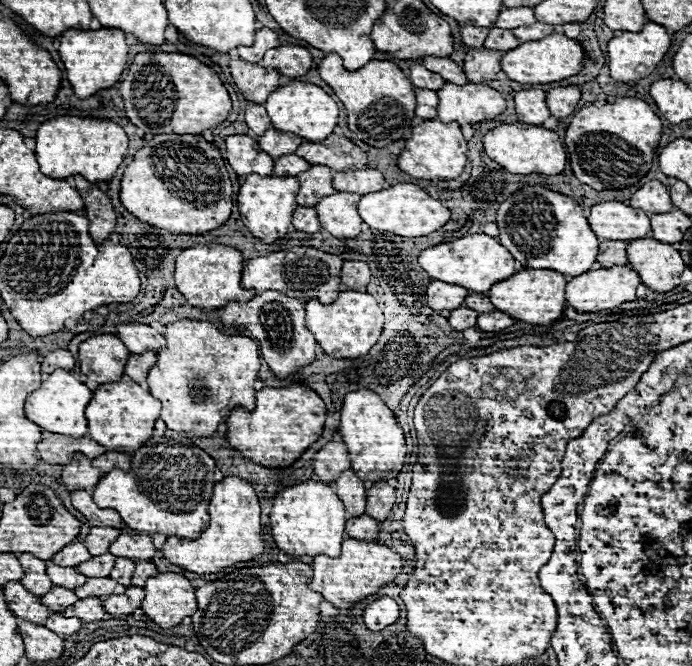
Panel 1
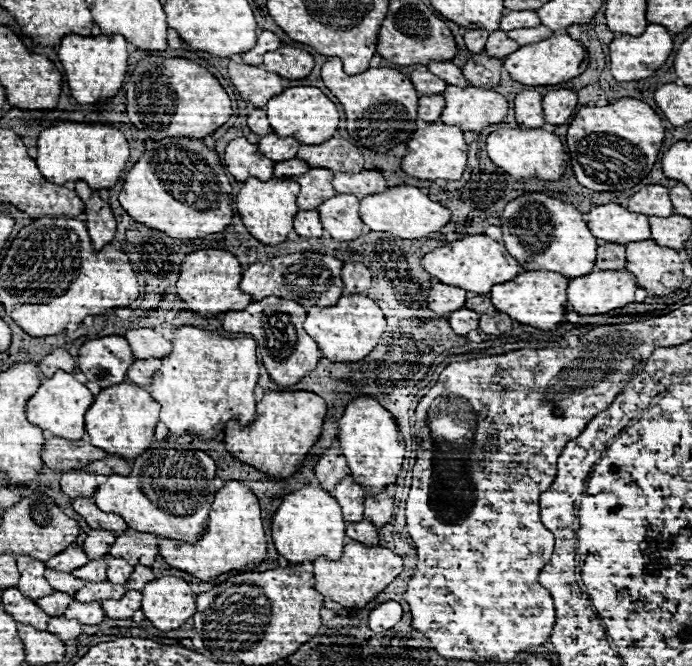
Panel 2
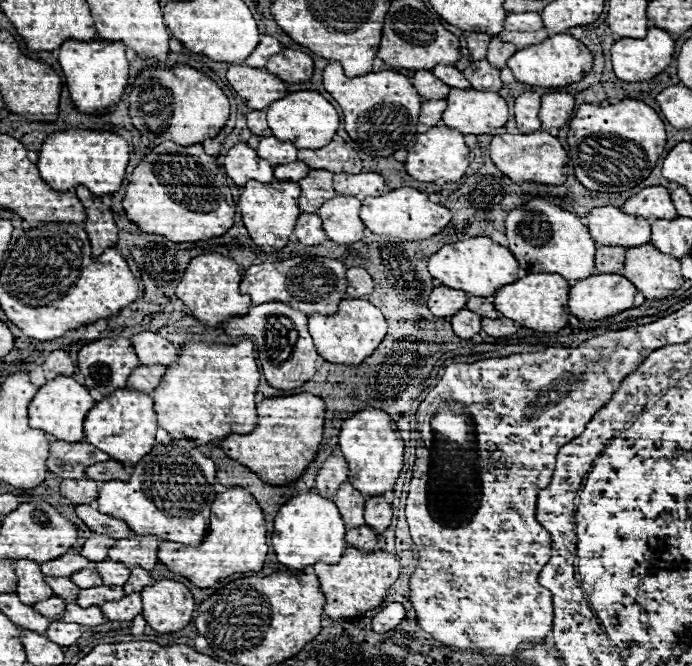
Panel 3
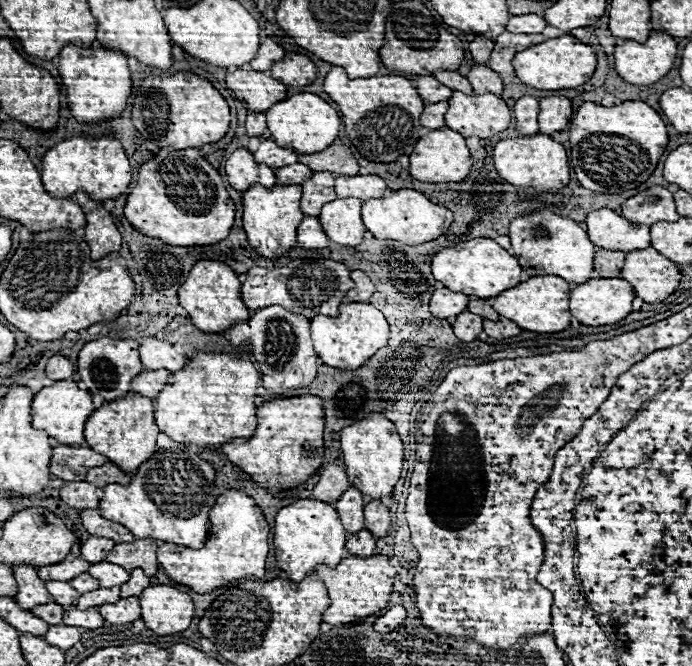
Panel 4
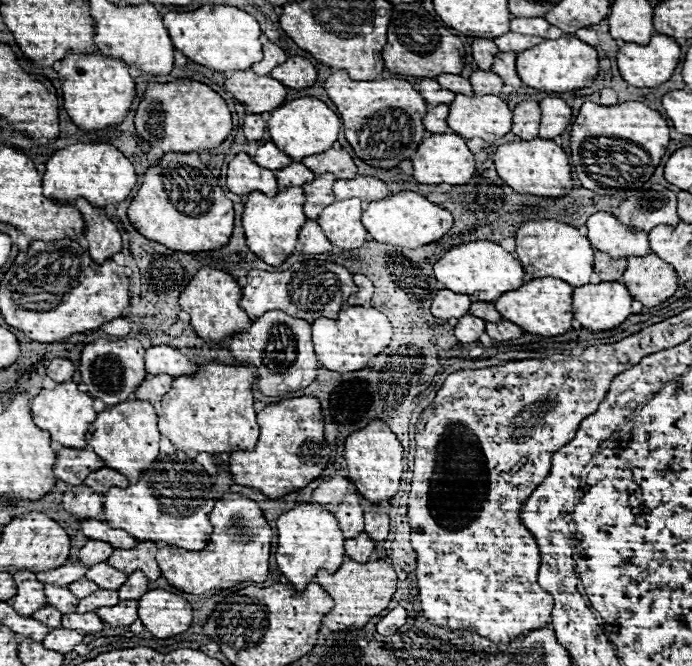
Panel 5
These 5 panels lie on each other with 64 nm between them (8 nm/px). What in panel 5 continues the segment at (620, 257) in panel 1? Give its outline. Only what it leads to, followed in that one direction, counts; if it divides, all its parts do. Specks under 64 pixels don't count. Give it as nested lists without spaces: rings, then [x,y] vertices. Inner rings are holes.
[[[596,252],[594,256],[594,272],[600,280],[616,280],[622,282],[622,272],[626,268],[626,258],[612,258],[606,252]]]

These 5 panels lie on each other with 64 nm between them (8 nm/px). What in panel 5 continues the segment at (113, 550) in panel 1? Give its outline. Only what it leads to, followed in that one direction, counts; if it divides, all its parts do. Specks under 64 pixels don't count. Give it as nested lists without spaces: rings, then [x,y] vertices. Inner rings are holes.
[[[138,542],[136,548],[130,548],[130,550],[124,550],[124,548],[114,548],[108,564],[126,572],[126,574],[132,574],[136,570],[144,572],[144,576],[148,580],[156,580],[160,578],[160,568],[156,564],[156,542]]]

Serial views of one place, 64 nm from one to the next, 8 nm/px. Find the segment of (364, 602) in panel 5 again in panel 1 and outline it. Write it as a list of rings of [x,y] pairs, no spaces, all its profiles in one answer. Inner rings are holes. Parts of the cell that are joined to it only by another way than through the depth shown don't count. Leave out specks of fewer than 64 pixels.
[[[348,536],[342,542],[342,554],[338,558],[330,558],[324,554],[316,556],[312,568],[314,576],[310,588],[320,592],[336,608],[352,608],[352,604],[356,604],[358,600],[374,594],[384,584],[392,582],[402,572],[402,558],[384,544],[356,540]]]

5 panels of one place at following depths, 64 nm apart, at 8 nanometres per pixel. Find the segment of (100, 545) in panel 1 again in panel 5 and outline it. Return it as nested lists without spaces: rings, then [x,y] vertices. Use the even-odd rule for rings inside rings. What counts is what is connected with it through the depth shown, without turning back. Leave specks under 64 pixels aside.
[[[88,540],[86,546],[80,550],[80,560],[84,564],[98,564],[98,562],[106,562],[112,554],[114,546],[112,544],[106,544],[102,540]]]

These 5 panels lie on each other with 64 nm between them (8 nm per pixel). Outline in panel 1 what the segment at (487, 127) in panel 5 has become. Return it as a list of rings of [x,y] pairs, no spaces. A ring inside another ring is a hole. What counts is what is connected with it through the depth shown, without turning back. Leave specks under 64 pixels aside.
[[[444,82],[438,90],[438,120],[440,122],[458,122],[458,124],[476,124],[484,120],[494,120],[504,112],[504,96],[486,86],[468,82],[464,86]]]

